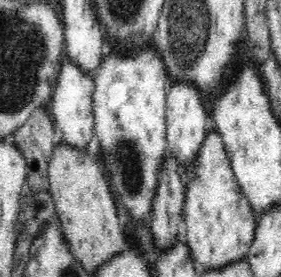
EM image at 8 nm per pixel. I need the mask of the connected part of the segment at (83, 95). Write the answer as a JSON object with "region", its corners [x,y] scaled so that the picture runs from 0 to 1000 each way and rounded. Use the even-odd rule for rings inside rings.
{"region":[[[224,177],[217,245],[199,282],[181,357],[181,412],[224,477],[224,509],[278,542],[310,542],[335,487],[331,325],[335,274],[288,256],[238,202]]]}

